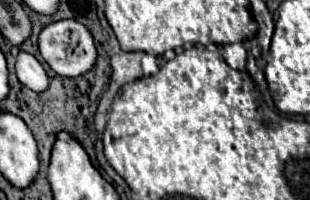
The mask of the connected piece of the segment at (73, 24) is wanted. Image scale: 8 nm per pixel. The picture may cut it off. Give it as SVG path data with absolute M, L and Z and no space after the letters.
M74 19L48 23L38 37L38 47L44 61L60 77L84 75L96 61L96 45L90 31Z

